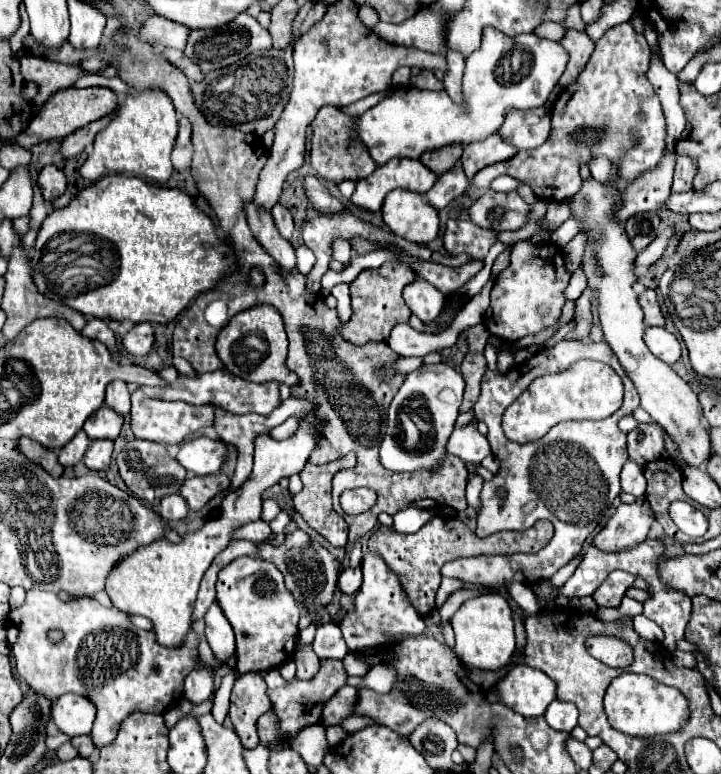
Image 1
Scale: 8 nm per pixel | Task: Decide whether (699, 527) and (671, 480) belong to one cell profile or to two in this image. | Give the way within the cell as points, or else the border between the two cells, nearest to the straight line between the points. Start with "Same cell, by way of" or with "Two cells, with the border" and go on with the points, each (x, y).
Two cells, with the border (690, 501), (674, 501), (669, 506), (669, 514), (672, 521), (678, 526), (678, 529), (699, 540)

